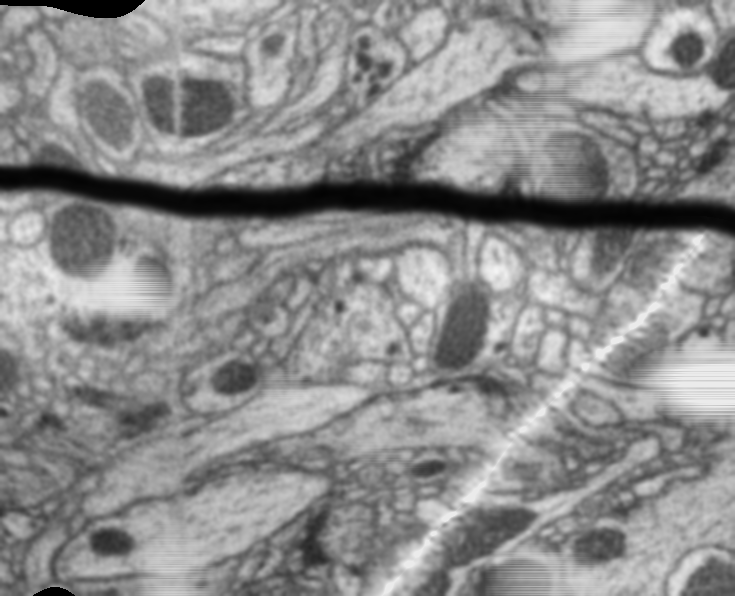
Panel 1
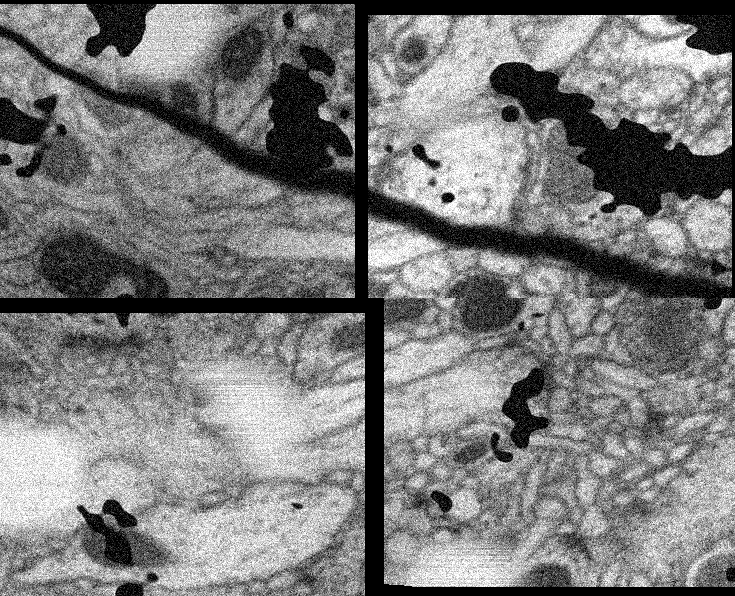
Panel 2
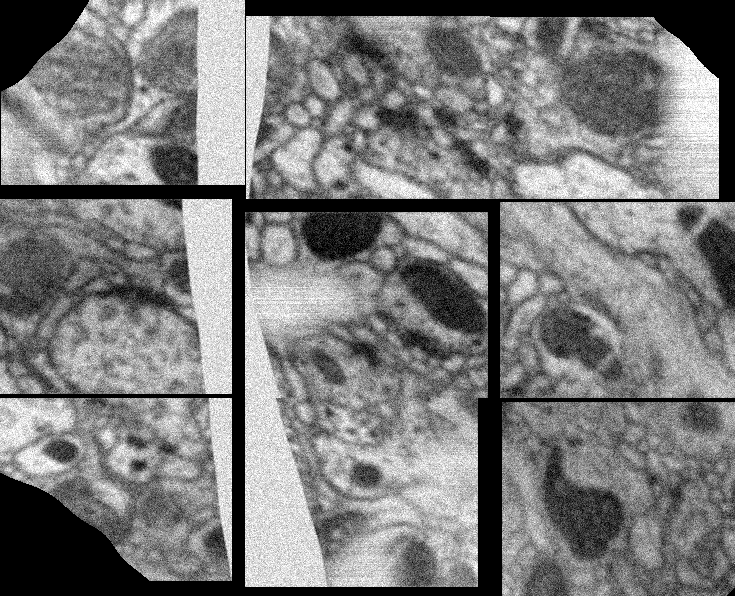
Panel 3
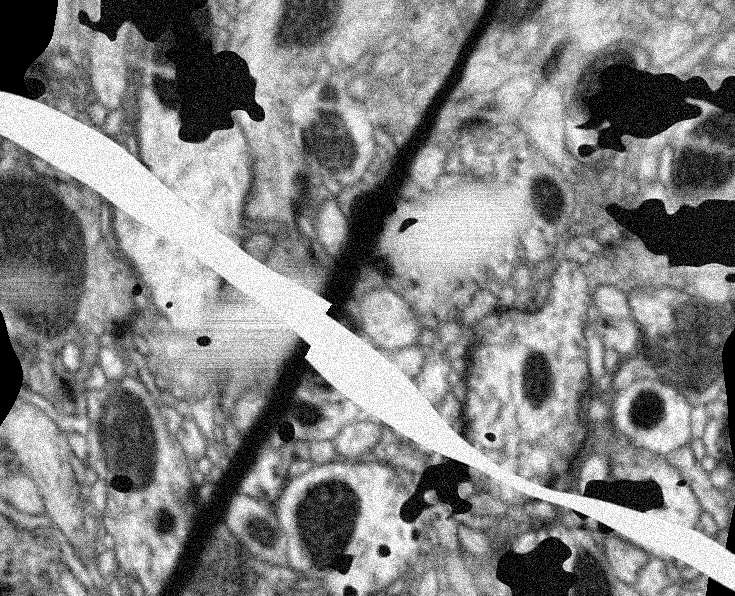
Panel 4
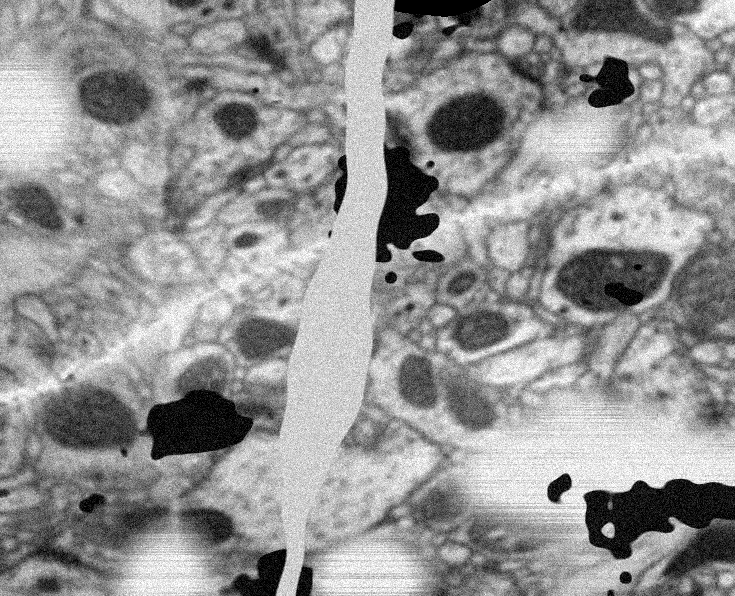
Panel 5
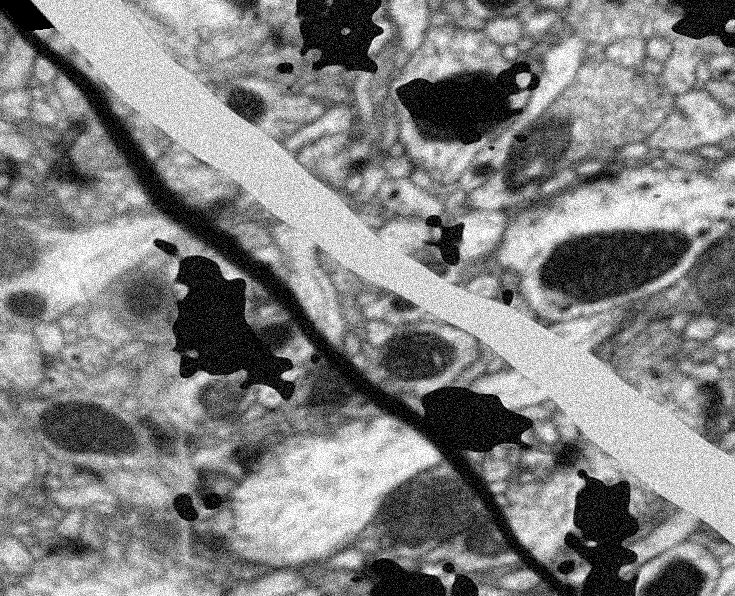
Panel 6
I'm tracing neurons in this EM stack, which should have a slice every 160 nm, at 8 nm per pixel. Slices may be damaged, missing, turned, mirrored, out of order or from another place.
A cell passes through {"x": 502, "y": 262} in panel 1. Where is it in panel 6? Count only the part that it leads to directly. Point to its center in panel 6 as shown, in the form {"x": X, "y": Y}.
{"x": 477, "y": 234}

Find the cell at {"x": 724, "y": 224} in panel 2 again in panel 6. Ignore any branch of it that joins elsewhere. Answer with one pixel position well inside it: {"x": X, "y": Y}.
{"x": 700, "y": 121}

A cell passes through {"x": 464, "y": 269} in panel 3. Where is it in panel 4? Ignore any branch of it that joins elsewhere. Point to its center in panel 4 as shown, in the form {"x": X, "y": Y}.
{"x": 332, "y": 232}

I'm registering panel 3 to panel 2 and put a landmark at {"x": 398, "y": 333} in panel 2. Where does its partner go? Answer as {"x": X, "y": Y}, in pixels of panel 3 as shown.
{"x": 446, "y": 262}

